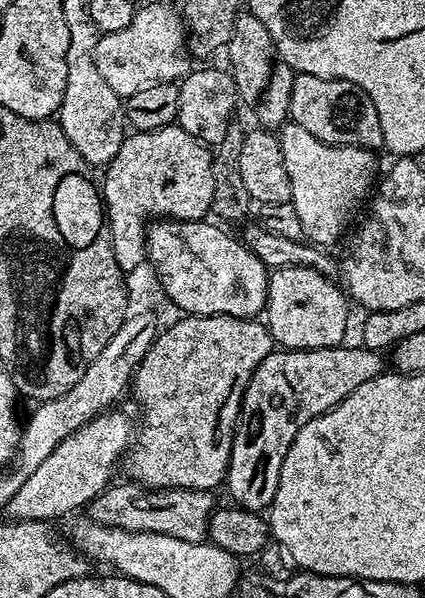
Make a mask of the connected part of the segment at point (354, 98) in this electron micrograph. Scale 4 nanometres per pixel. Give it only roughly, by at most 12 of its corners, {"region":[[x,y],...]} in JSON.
{"region":[[296,73],[289,118],[330,146],[383,146],[373,100]]}

